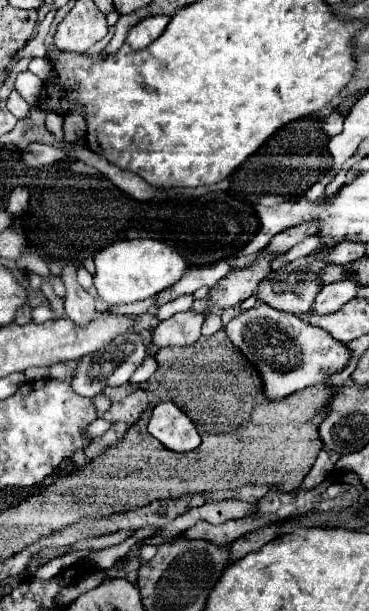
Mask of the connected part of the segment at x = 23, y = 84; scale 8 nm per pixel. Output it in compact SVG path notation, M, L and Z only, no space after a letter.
M20 72L18 76L16 76L16 90L22 94L22 98L30 104L30 106L38 106L40 104L40 94L42 94L42 90L44 90L44 82L38 78L38 76L34 76L32 72Z

